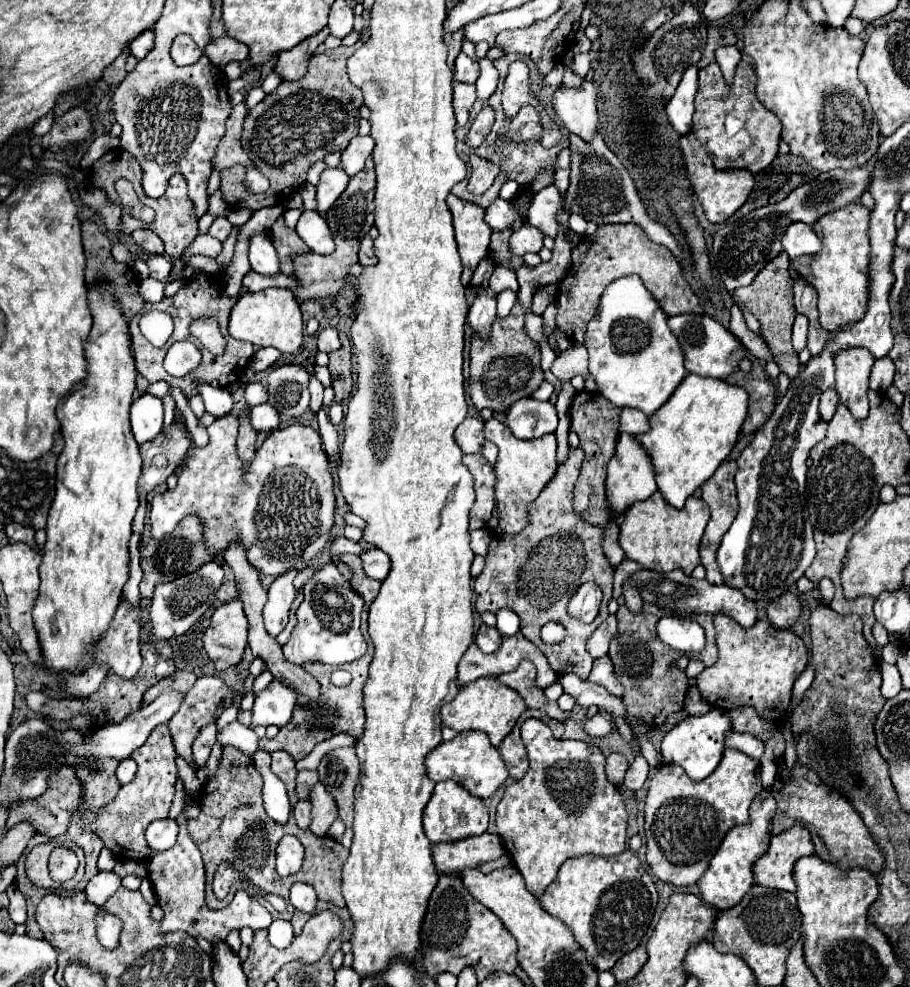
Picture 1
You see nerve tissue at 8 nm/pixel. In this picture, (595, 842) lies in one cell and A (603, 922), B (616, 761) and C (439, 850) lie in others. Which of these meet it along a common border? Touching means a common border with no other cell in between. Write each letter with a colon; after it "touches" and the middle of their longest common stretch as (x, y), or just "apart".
A: touches (576, 857)
B: touches (607, 778)
C: touches (502, 842)

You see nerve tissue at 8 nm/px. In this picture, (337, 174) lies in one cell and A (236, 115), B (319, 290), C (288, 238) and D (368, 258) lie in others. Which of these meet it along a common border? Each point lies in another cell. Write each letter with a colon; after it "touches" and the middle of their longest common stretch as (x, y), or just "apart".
A: apart
B: touches (338, 197)
C: apart
D: apart

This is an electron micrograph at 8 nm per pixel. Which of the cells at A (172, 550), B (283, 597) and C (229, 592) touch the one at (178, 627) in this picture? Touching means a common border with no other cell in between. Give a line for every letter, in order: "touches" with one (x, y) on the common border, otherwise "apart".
A: touches (177, 578)
B: apart
C: touches (217, 590)

